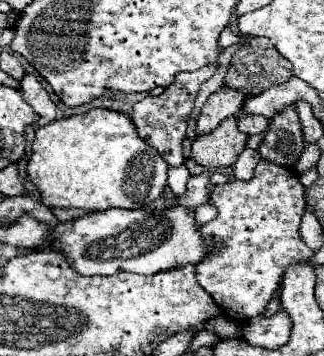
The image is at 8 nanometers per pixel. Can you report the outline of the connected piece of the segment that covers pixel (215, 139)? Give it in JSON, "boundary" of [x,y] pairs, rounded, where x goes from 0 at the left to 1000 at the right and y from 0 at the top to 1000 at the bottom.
{"boundary":[[[698,331],[673,360],[636,382],[605,382],[593,404],[593,444],[630,472],[716,466],[735,433],[759,416],[765,382],[735,371],[735,331]]]}

